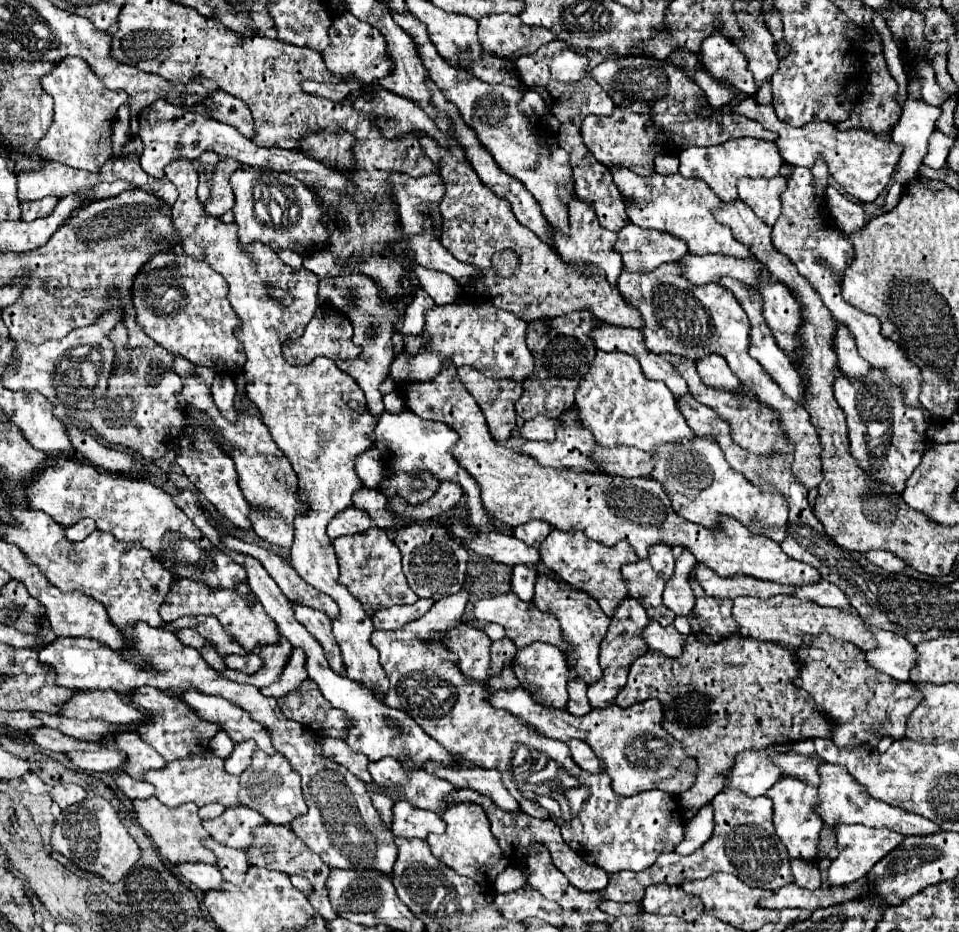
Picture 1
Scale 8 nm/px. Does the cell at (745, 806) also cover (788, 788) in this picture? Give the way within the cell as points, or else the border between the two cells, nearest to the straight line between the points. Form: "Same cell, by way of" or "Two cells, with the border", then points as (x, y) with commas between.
Two cells, with the border (765, 795), (772, 801), (775, 833), (782, 841), (784, 848), (787, 848), (790, 860)

